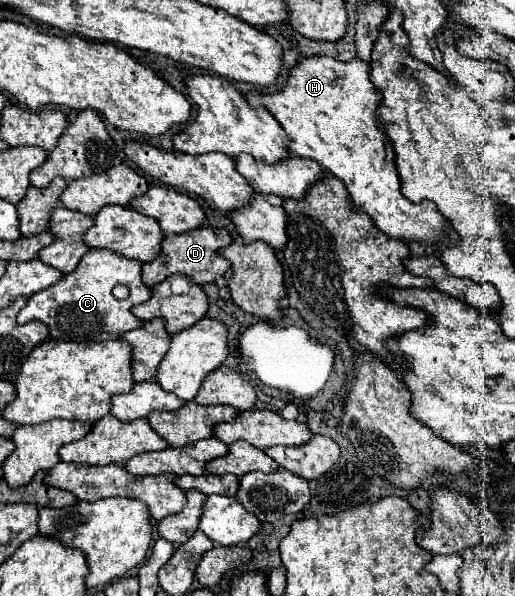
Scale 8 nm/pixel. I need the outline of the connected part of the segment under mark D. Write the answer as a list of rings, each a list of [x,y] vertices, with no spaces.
[[[203,226],[203,228],[197,228],[197,230],[191,230],[191,232],[185,232],[185,234],[171,234],[171,236],[165,236],[163,240],[163,246],[161,246],[161,254],[153,260],[153,262],[147,262],[143,264],[143,282],[153,288],[155,284],[163,282],[165,278],[169,278],[171,274],[187,274],[193,282],[197,284],[211,284],[215,282],[219,276],[223,276],[227,270],[229,270],[229,262],[217,262],[219,260],[219,250],[229,246],[233,242],[231,238],[231,232],[225,230],[225,228],[209,228],[209,226]]]

